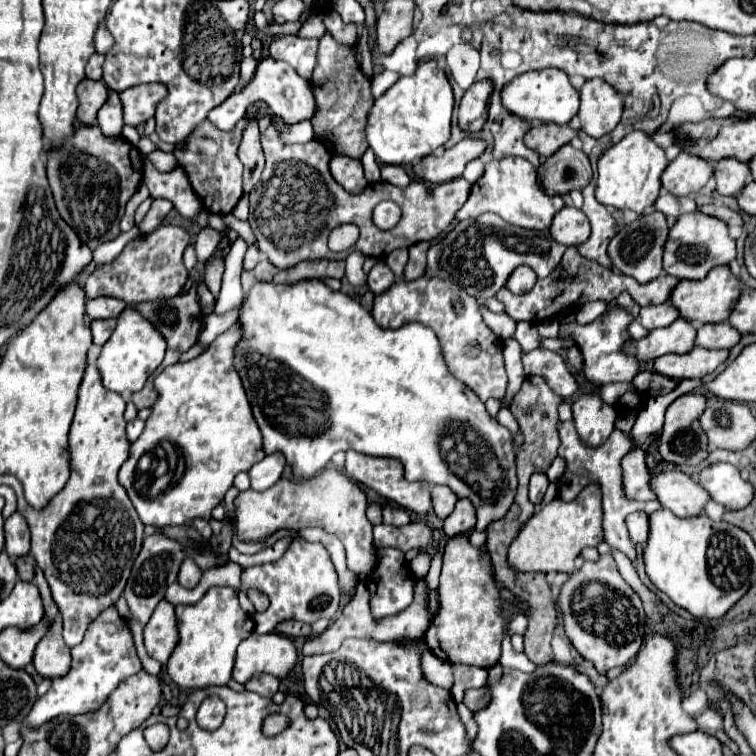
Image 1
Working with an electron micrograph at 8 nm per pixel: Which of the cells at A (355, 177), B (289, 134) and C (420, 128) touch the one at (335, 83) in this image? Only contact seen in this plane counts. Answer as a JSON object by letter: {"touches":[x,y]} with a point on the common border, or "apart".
{"A":{"touches":[346,155]},"B":{"touches":[312,128]},"C":{"touches":[366,124]}}

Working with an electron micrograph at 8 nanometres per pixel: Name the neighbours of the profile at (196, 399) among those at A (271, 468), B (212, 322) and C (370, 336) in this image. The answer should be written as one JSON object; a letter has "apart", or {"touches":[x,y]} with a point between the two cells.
{"A":{"touches":[256,463]},"B":{"touches":[219,335]},"C":{"touches":[245,391]}}

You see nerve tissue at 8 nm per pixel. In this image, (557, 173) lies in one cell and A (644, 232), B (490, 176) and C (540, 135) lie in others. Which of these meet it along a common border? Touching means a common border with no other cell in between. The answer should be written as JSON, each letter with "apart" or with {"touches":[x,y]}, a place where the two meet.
{"A":"apart","B":{"touches":[543,188]},"C":{"touches":[555,151]}}

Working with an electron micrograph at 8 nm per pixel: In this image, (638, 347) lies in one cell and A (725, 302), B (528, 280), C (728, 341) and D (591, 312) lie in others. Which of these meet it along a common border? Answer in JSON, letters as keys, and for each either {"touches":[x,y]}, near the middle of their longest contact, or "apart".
{"A":{"touches":[688,321]},"B":"apart","C":{"touches":[695,335]},"D":"apart"}

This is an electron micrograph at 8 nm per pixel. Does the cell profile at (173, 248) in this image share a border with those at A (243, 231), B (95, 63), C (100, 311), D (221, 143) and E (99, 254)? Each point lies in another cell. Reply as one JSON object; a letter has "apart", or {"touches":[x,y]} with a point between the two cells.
{"A":"apart","B":"apart","C":{"touches":[108,296]},"D":"apart","E":{"touches":[120,253]}}

